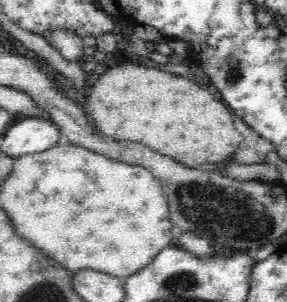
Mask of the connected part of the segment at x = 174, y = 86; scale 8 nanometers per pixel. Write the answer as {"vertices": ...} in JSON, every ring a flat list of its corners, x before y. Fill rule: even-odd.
{"vertices":[[125,65,115,67,99,77,99,81,93,85,91,95,85,97,87,101,87,116,96,131,107,137,113,137,117,141,135,141,143,143,145,147,151,147,163,155,169,155,181,166,187,168,208,167,231,161,237,152,243,136,234,125,234,115,231,115,223,103,215,101,211,93,201,89,199,85,149,67,139,65]]}

